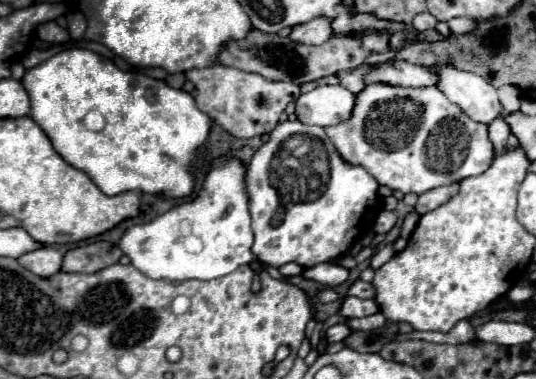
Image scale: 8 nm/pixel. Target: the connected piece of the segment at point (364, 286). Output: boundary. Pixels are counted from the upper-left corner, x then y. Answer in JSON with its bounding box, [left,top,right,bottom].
[348,280,374,298]

